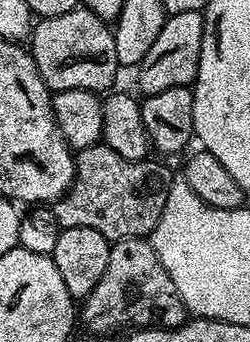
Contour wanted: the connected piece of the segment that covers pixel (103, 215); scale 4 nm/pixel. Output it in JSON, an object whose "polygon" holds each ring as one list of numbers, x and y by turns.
{"polygon":[[99,141,88,149,77,152,74,156,74,184,66,194,55,199,52,209,56,213,56,221,64,227,83,227,96,229,111,241,120,239,141,239,153,236,156,225,164,213,164,201,168,201,171,185,176,181,176,175,169,171,157,158,150,157,140,161,128,161,128,157,120,157,116,149,107,147]]}

